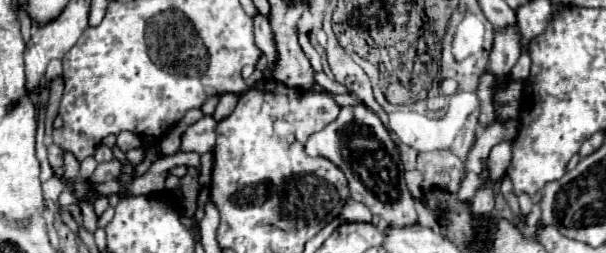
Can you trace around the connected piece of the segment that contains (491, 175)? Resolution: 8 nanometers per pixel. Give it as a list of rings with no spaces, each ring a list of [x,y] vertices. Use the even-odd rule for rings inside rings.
[[[504,140],[490,150],[488,164],[486,164],[486,172],[488,172],[486,180],[490,184],[496,184],[502,180],[502,176],[506,174],[506,168],[510,166],[510,156],[512,156],[512,140]]]

